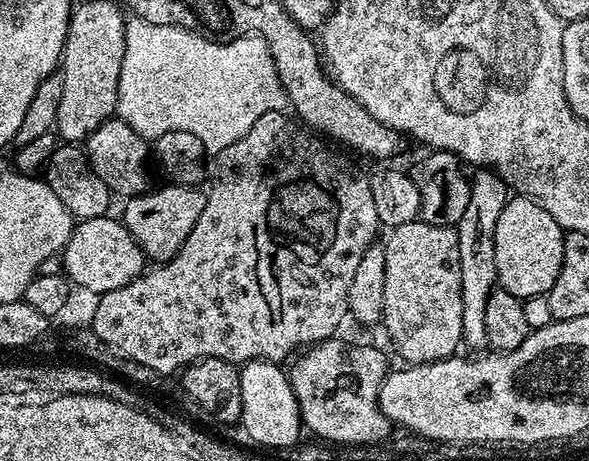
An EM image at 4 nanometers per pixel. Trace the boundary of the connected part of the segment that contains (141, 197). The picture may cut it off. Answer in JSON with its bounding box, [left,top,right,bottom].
[122,185,206,264]

